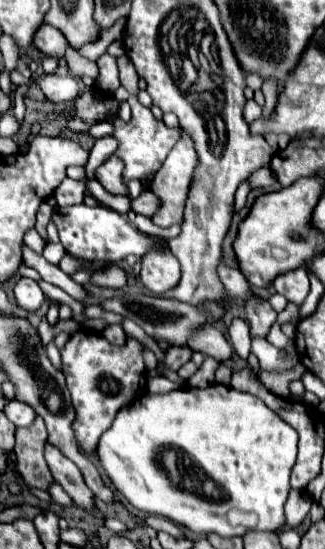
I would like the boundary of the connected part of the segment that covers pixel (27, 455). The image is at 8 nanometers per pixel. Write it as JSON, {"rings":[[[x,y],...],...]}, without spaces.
{"rings":[[[40,418],[30,428],[16,430],[16,466],[22,474],[24,482],[34,488],[46,490],[46,484],[52,482],[52,474],[44,460],[44,444],[46,444],[46,428]]]}

